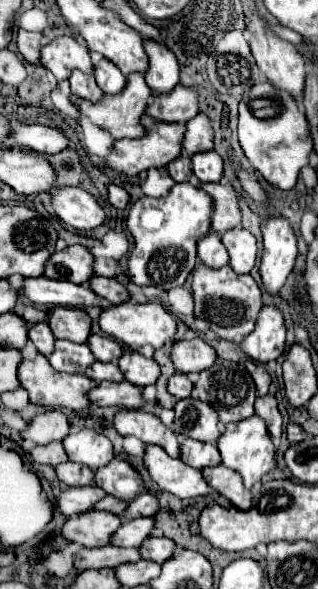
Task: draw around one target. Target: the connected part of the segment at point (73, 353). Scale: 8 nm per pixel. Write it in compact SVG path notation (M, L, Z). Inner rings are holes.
M56 341L56 349L48 357L48 361L56 371L84 373L96 361L96 357L92 355L92 351L86 343L78 345L72 341Z

